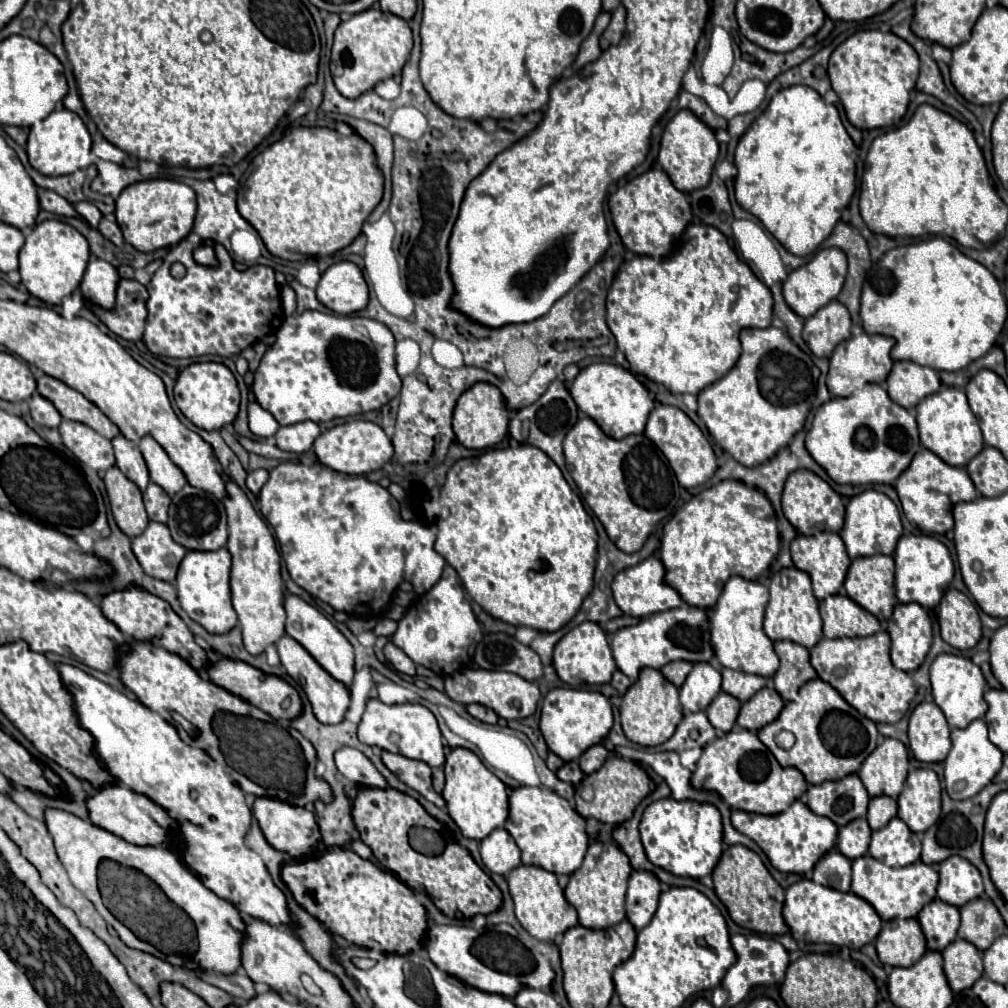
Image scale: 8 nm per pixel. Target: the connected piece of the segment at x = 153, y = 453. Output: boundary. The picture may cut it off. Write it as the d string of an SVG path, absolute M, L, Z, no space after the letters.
M144 437L138 445L146 459L152 483L164 487L164 491L168 491L168 495L174 495L176 491L180 491L186 485L184 473L170 461L166 451L152 437Z

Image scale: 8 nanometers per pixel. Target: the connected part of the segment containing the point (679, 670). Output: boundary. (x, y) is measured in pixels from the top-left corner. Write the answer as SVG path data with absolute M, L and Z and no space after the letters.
M672 661L672 663L664 665L664 667L660 669L660 673L662 673L674 687L680 689L682 683L684 683L684 679L688 677L690 669L692 669L692 663L688 663L688 661Z

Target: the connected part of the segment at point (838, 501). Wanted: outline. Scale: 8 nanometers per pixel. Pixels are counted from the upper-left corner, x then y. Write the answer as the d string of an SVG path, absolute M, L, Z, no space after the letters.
M794 471L786 479L786 487L782 493L782 511L784 517L792 523L792 527L802 535L814 535L820 531L840 531L844 525L844 503L842 497L818 475L812 471Z

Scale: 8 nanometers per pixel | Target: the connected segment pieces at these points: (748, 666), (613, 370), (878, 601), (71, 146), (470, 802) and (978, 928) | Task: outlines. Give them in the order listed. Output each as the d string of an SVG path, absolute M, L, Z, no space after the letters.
M730 577L728 583L724 585L716 607L710 611L712 647L716 659L724 667L760 677L772 677L778 671L778 655L774 653L772 641L762 631L766 603L768 603L768 589L756 581Z
M592 363L590 367L582 369L570 387L570 395L574 397L578 409L592 417L612 439L644 433L648 415L654 409L654 399L644 385L630 371L614 363Z
M888 555L854 559L844 581L844 591L878 621L890 619L898 605L894 593L894 559Z
M58 109L58 111L52 111L46 119L32 125L30 135L28 135L26 153L28 153L30 165L36 171L40 171L42 175L60 177L60 175L74 173L80 167L88 165L90 145L92 145L92 139L82 119L68 109Z
M456 747L446 757L446 787L442 791L442 797L448 807L448 815L458 825L460 833L466 839L482 841L488 837L494 829L500 829L504 821L508 819L508 793L507 786L486 769L486 765L464 747Z
M974 899L968 905L960 907L962 923L958 929L958 937L970 941L976 949L986 951L994 939L1004 935L1006 925L998 909L990 899Z

